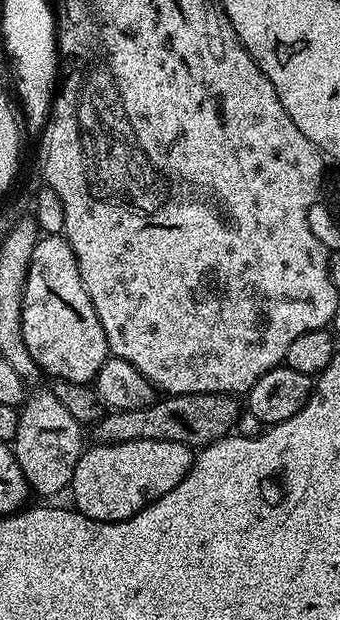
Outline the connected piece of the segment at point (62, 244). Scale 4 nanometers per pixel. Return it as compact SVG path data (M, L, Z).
M44 235L34 245L24 287L21 333L25 339L26 349L29 350L41 372L45 376L53 375L51 378L56 381L91 384L98 369L102 369L104 362L110 358L102 321L98 321L98 313L94 313L94 305L82 285L74 249L63 235Z

